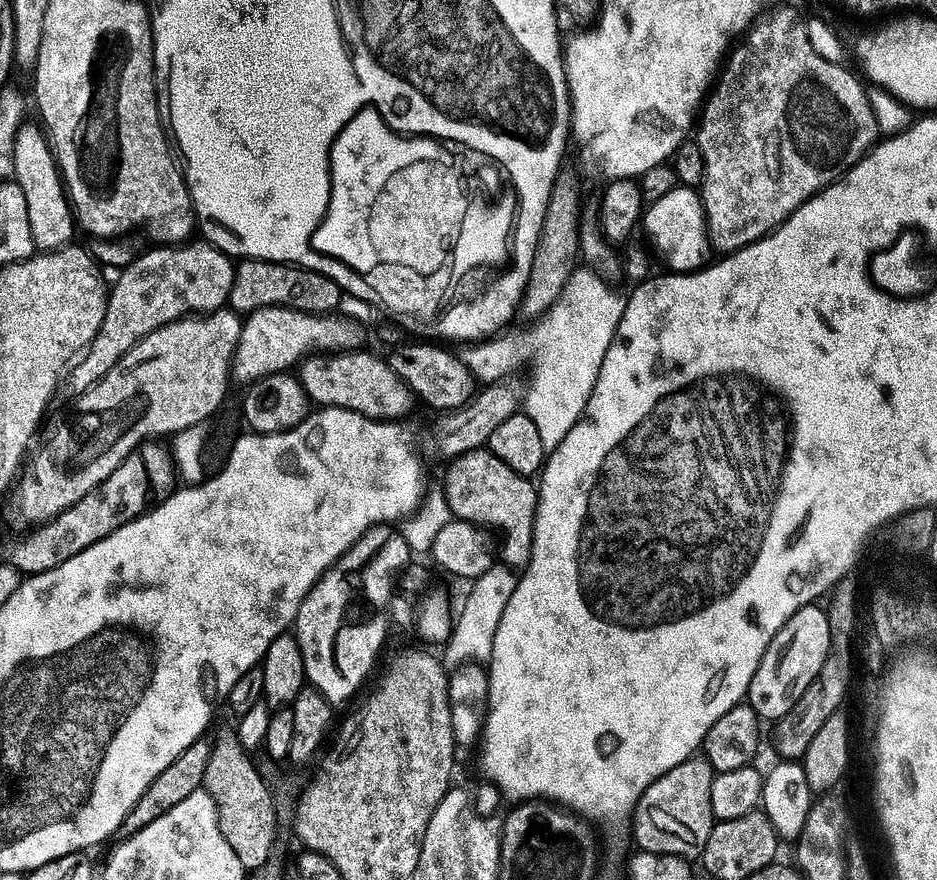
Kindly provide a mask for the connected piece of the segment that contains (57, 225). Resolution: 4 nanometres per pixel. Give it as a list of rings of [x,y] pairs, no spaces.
[[[23,123],[15,140],[14,181],[22,188],[26,206],[30,209],[30,231],[41,253],[62,252],[73,243],[72,235],[78,232],[73,207],[67,195],[51,145],[37,124]]]

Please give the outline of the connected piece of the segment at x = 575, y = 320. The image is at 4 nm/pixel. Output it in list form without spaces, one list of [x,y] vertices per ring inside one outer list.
[[[577,270],[564,286],[564,293],[558,298],[553,308],[549,308],[543,316],[531,325],[532,333],[524,340],[521,348],[515,348],[505,338],[496,338],[491,342],[472,346],[466,355],[466,363],[472,369],[477,381],[485,385],[495,385],[497,382],[507,381],[511,372],[519,370],[523,364],[532,360],[532,381],[526,385],[526,395],[523,397],[523,411],[538,426],[538,434],[542,434],[545,449],[554,450],[574,430],[582,417],[586,406],[592,397],[594,386],[600,377],[602,362],[606,362],[606,354],[616,337],[618,326],[626,314],[628,301],[625,293],[615,292],[615,287],[609,286],[591,270]]]

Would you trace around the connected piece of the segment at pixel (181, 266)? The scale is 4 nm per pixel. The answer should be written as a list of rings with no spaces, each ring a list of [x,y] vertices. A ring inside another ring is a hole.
[[[207,239],[194,243],[153,247],[153,252],[137,255],[133,263],[117,275],[120,277],[116,285],[111,285],[102,330],[98,330],[94,342],[75,361],[67,377],[66,384],[72,387],[73,397],[83,396],[99,380],[106,378],[106,374],[110,374],[134,346],[154,334],[154,330],[193,314],[221,311],[228,304],[236,277],[233,257],[218,250]]]

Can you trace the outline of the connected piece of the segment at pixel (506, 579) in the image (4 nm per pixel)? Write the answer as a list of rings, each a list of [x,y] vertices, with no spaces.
[[[505,564],[493,565],[486,574],[482,575],[471,585],[471,592],[455,619],[450,639],[441,655],[441,664],[451,674],[457,669],[470,663],[486,664],[493,656],[494,638],[497,637],[498,626],[501,625],[502,615],[510,598],[517,590],[519,575]]]

